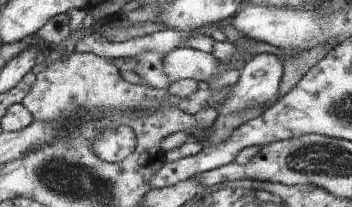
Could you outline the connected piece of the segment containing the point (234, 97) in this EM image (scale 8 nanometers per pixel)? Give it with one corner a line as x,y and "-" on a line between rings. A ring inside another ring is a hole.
284,48
282,53
262,53
249,58
242,68
240,79
232,86
230,95
226,97
226,101
217,109
219,115
232,115
232,113
240,113
244,109
250,109
254,105
264,105
270,102
274,104
278,99
278,89
282,73
284,73

